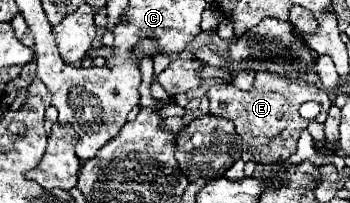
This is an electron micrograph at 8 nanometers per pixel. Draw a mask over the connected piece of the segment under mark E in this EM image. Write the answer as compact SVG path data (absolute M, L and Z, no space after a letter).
M258 71L254 85L248 91L242 91L230 83L218 83L208 89L210 99L210 113L226 117L234 121L238 135L242 137L242 159L254 161L260 165L274 163L274 161L286 161L292 153L296 153L296 141L300 137L300 131L308 127L308 121L298 115L298 107L306 101L318 101L322 105L320 115L316 117L318 123L324 123L330 109L328 93L318 89L316 85L310 85L302 79L284 79L276 73Z

